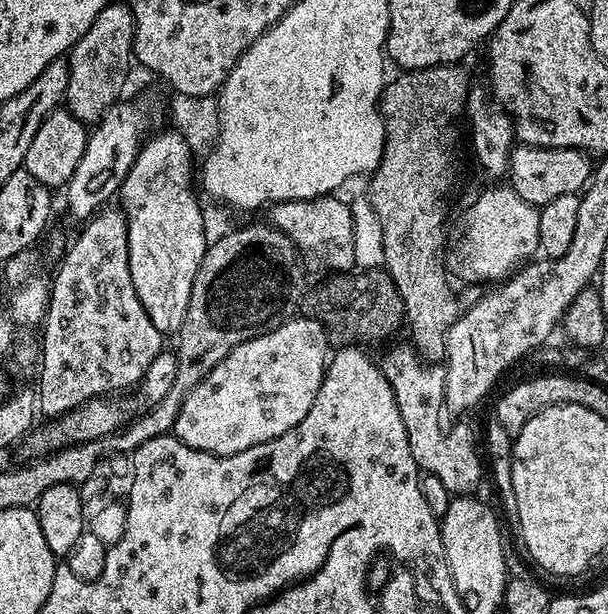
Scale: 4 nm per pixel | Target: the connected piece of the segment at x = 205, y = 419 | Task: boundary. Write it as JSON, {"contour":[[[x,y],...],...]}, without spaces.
{"contour":[[[303,317],[287,319],[273,331],[262,333],[250,341],[242,341],[242,345],[218,361],[218,365],[214,365],[208,376],[189,393],[186,401],[182,401],[174,428],[176,438],[211,455],[233,455],[242,453],[242,449],[282,437],[282,433],[294,429],[294,425],[310,413],[310,405],[314,405],[314,397],[318,397],[329,358],[330,344],[322,325]]]}

